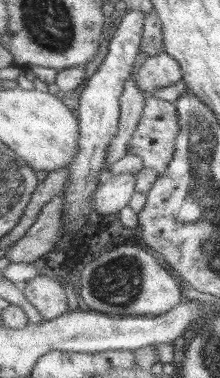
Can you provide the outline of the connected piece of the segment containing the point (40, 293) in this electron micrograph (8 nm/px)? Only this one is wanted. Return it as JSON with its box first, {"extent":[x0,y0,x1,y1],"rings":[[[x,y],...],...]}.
{"extent":[20,275,68,320],"rings":[[[38,275],[24,283],[20,289],[45,320],[54,319],[68,311],[68,302],[62,284],[54,278]]]}

